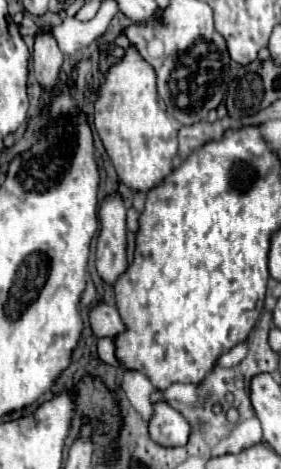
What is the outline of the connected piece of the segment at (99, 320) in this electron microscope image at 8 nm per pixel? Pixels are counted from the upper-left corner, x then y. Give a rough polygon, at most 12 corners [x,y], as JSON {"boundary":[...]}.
{"boundary":[[103,302],[89,310],[97,338],[125,330],[117,308]]}

